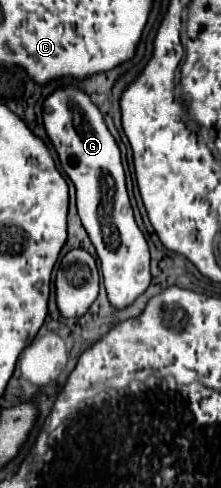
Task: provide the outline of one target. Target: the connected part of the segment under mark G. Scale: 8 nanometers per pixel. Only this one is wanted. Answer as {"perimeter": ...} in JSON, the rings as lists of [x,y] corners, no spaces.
{"perimeter":[[[60,86],[42,104],[42,120],[52,140],[62,170],[76,186],[76,204],[82,224],[102,262],[108,302],[114,310],[124,310],[150,286],[148,242],[134,220],[130,208],[120,148],[106,128],[102,112],[78,86]]]}

